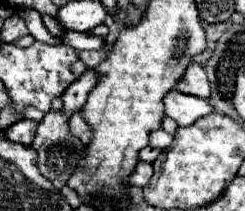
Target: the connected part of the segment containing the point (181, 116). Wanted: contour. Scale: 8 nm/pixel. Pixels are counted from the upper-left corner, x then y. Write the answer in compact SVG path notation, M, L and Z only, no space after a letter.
M177 90L169 92L165 96L165 114L173 118L179 126L189 126L195 120L211 114L213 108L207 100L195 98L195 96L185 96Z

